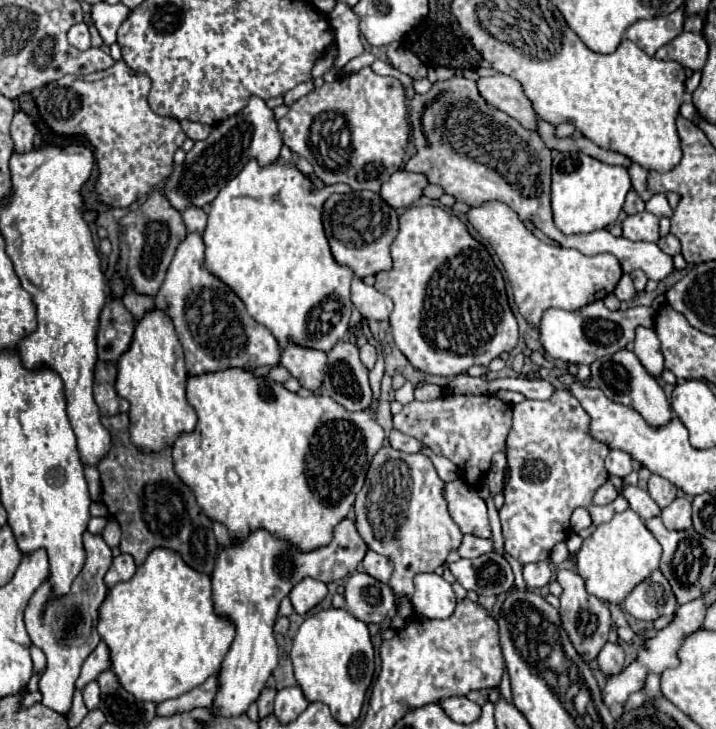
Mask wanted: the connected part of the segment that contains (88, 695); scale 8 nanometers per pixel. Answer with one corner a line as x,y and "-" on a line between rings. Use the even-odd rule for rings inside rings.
91,681
91,683
85,685
85,689
83,689
83,701
85,701
85,705
87,705
89,711
99,705
101,691
99,691
99,683
97,681

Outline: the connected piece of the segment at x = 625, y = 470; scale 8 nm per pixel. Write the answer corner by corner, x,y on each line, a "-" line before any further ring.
611,449
607,459
605,459
605,469
611,473
611,475
617,475
617,477
627,477
633,469
633,461
631,461
631,455
621,451
621,449

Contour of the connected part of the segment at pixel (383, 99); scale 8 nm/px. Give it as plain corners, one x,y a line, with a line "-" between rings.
361,69
357,73
347,73
343,75
341,79
335,79
333,83
325,83
321,85
319,89
311,91
309,95
301,97
299,101
295,101
289,109
289,113
285,117
281,117
279,121
279,131
283,135
283,143
289,145
289,149
301,157
305,157
313,169
315,169
315,175
325,183
325,185
331,185
331,183
349,183
349,187
353,191
361,191
361,189
369,189
369,191
375,191
379,193
381,185
387,183
391,179
391,175
395,171
399,171
399,167
403,165
403,155
405,155
405,149
409,145
409,115
407,115
407,93
405,93
405,87
401,85
401,81
393,79
393,77
381,77
377,75
373,69

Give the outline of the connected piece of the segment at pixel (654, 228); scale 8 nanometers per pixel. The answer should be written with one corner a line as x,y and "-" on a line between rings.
649,211
629,215
621,225
623,237
631,241
659,241
659,217

